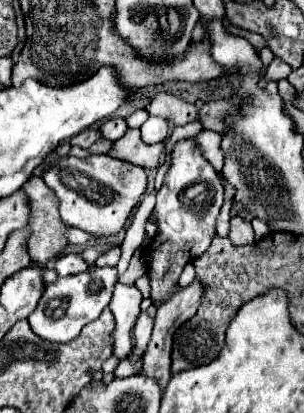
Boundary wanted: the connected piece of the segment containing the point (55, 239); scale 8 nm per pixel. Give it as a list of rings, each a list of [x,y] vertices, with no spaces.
[[[40,176],[30,178],[30,182],[26,182],[22,190],[34,206],[34,214],[30,218],[32,236],[28,240],[28,252],[32,256],[32,262],[46,264],[66,250],[66,232],[70,226],[66,226],[58,214],[60,200]]]

